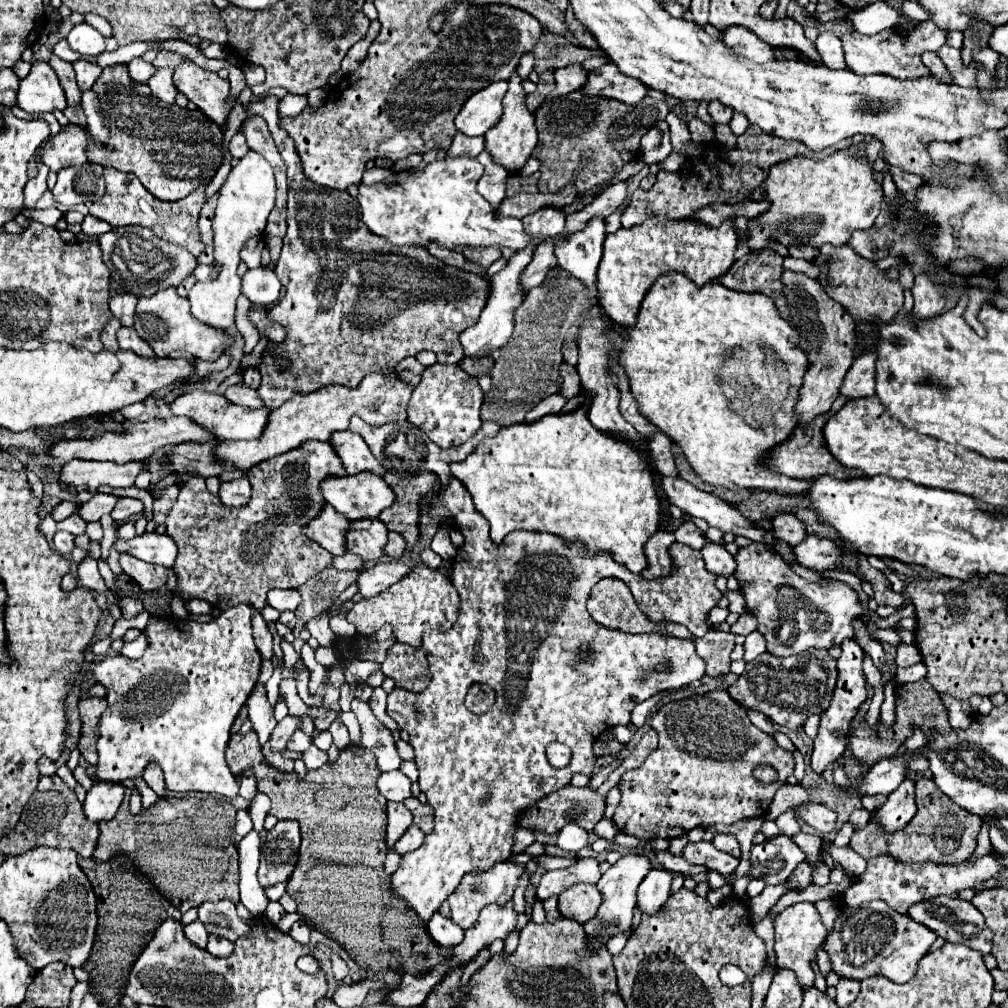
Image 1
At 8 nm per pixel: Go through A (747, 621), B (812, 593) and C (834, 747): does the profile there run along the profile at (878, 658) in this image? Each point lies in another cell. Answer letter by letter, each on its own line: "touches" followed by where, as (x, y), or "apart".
A: apart
B: touches (852, 626)
C: touches (859, 645)

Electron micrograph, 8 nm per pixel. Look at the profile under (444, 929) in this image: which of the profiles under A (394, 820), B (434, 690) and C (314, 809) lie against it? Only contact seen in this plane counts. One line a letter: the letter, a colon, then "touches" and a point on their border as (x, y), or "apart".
A: apart
B: touches (430, 918)
C: touches (435, 942)

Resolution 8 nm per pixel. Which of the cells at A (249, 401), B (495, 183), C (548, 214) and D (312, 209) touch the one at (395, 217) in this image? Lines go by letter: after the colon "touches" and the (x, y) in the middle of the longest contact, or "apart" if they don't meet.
A: apart
B: touches (477, 184)
C: touches (525, 230)
D: touches (380, 235)

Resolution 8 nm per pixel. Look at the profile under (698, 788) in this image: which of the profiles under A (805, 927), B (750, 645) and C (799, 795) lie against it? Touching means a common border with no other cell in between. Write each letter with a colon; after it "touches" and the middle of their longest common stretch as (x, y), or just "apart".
A: apart
B: apart
C: touches (773, 798)

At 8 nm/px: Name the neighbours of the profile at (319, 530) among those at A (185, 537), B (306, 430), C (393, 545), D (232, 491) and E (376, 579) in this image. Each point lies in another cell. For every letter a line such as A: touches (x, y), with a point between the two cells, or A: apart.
A: touches (312, 518)
B: apart
C: apart
D: apart
E: apart

